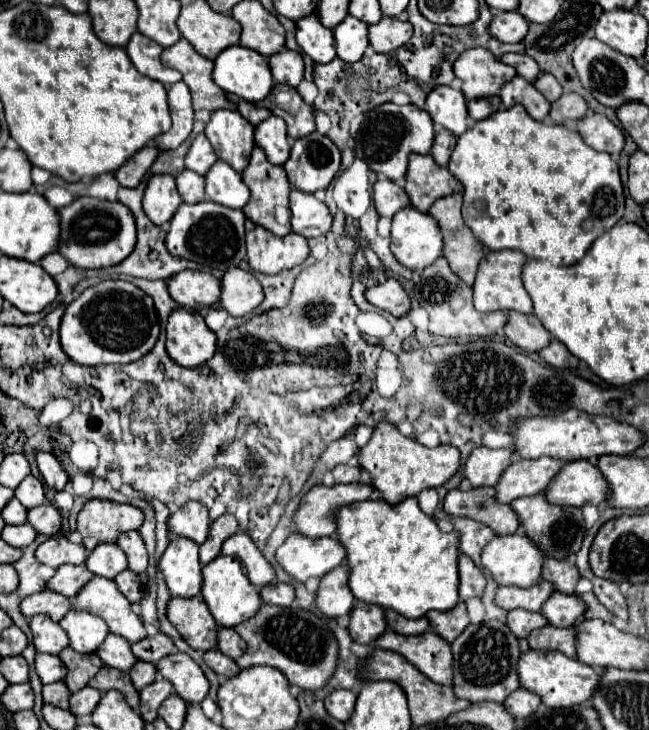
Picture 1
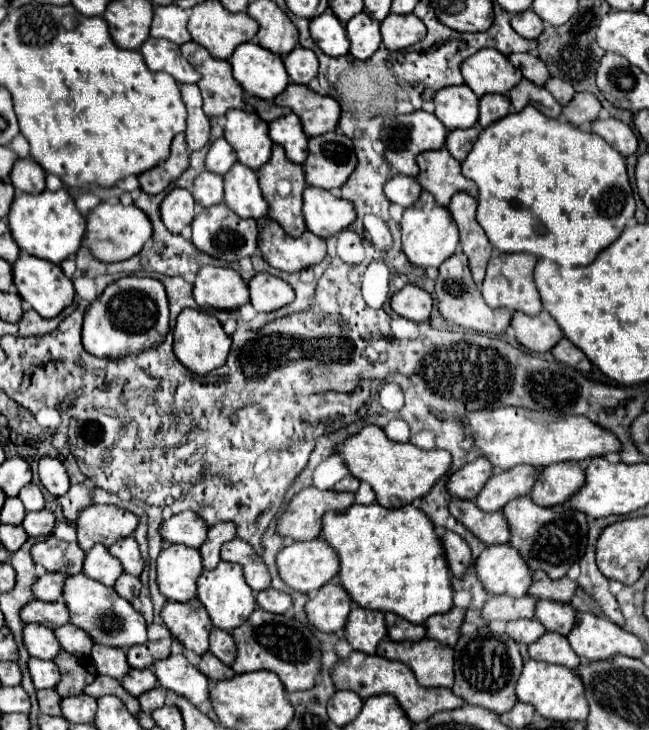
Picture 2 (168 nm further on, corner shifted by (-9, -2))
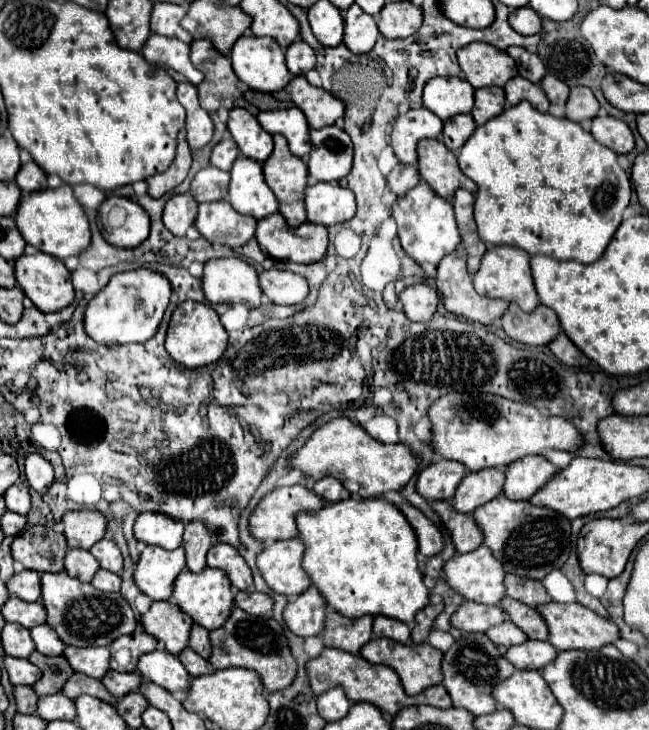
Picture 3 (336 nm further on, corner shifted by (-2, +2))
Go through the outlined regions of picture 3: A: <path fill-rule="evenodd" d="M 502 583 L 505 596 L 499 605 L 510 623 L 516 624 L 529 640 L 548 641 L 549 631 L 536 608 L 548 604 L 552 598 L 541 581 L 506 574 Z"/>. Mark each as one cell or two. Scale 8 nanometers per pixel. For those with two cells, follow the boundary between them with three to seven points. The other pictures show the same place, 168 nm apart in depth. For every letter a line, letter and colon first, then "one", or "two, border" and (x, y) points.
A: two, border (505, 595), (520, 602), (535, 608)

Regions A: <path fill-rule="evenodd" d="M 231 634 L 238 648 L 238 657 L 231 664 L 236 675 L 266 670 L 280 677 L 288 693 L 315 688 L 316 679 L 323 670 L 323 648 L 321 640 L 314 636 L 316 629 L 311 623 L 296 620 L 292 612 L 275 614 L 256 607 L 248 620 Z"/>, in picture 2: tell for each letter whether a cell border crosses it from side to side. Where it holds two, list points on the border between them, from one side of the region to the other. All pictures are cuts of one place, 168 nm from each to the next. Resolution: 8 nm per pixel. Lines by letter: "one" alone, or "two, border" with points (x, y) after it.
A: one

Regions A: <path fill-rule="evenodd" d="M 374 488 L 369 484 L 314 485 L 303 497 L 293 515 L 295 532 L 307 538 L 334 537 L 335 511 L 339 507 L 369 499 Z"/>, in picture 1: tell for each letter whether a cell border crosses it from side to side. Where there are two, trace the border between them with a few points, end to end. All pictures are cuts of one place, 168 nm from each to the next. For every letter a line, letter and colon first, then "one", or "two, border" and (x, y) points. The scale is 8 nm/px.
A: one

